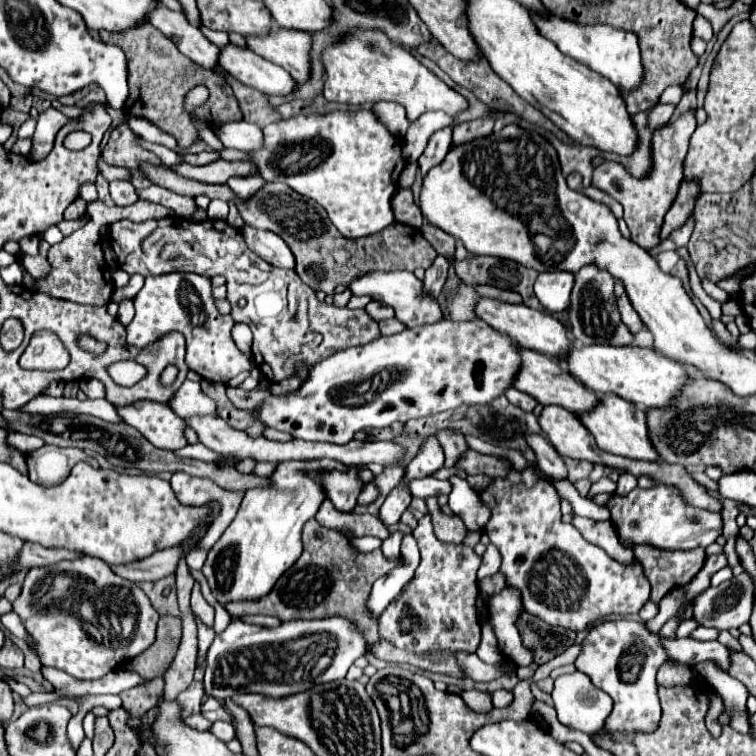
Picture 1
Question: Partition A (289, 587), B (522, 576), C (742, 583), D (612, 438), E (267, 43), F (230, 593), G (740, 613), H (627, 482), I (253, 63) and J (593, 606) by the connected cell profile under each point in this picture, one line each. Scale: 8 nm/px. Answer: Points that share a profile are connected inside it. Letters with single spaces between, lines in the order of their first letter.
A
B J
C G
D
E
F
H
I

